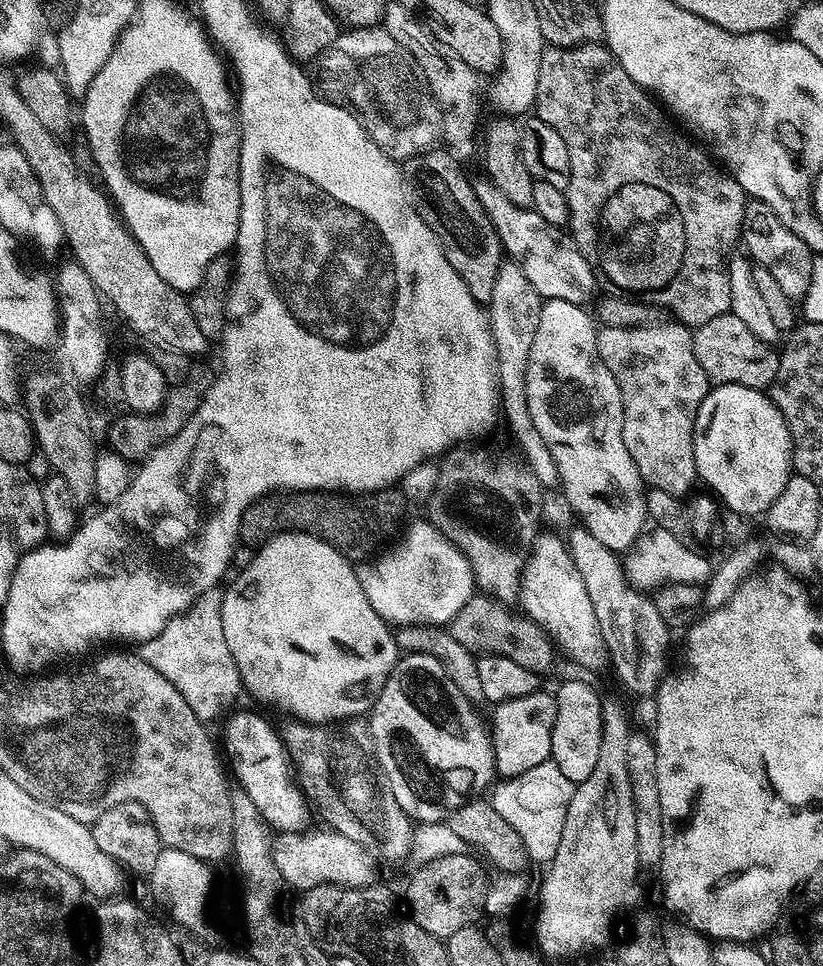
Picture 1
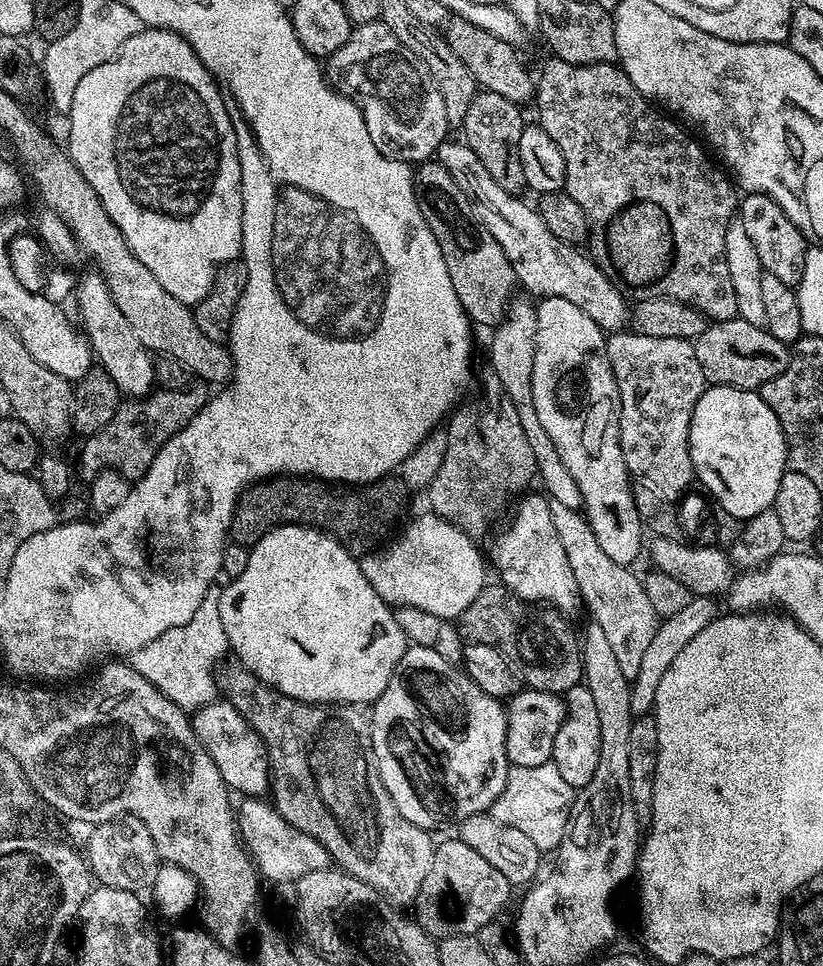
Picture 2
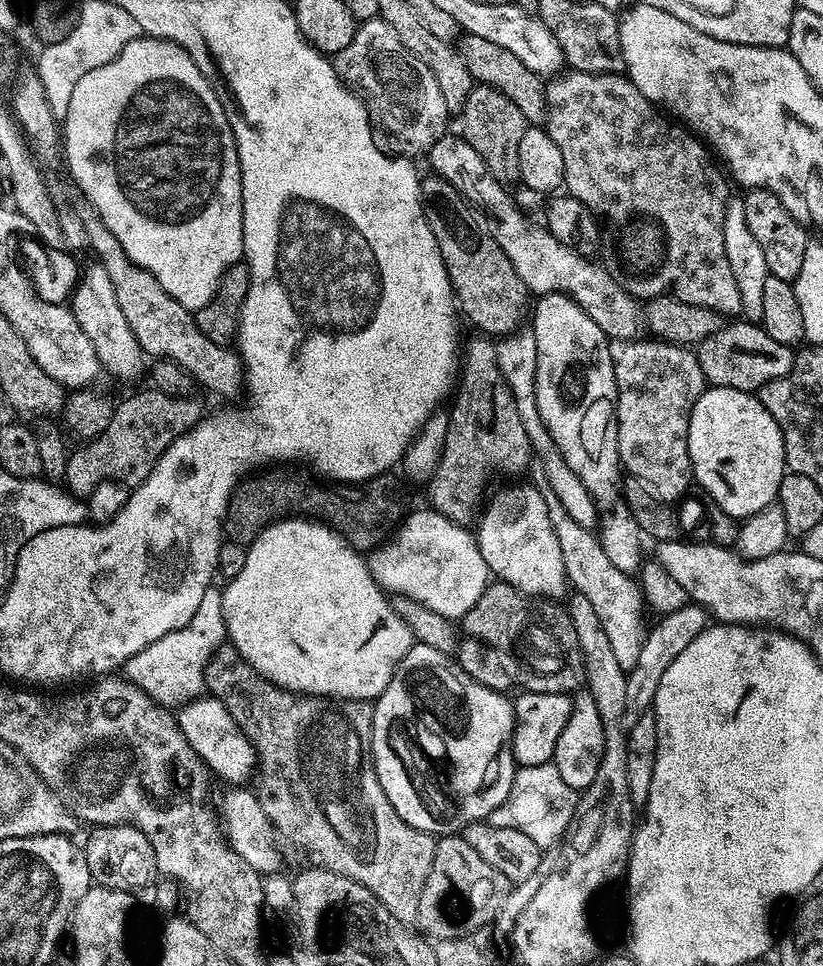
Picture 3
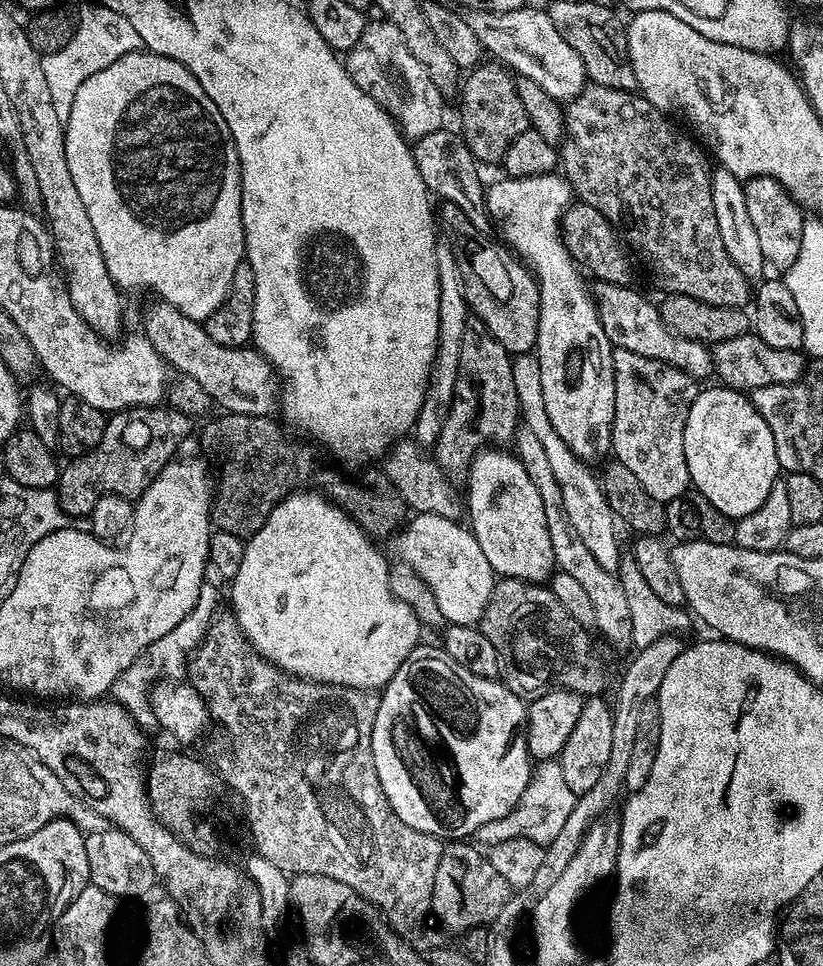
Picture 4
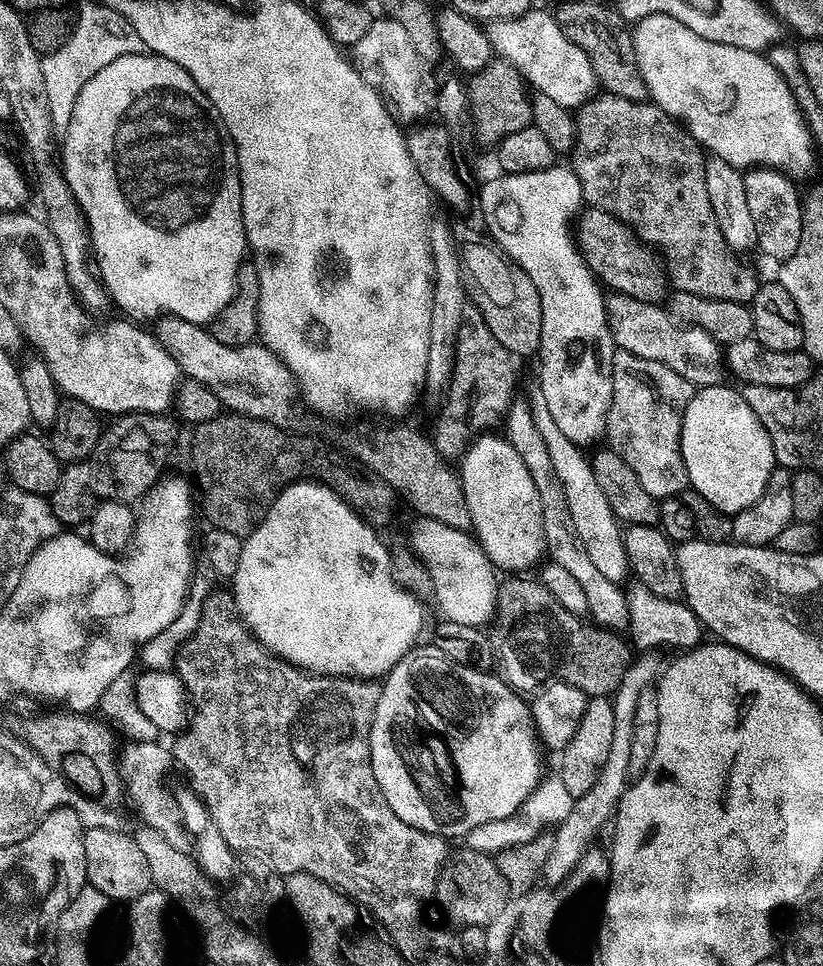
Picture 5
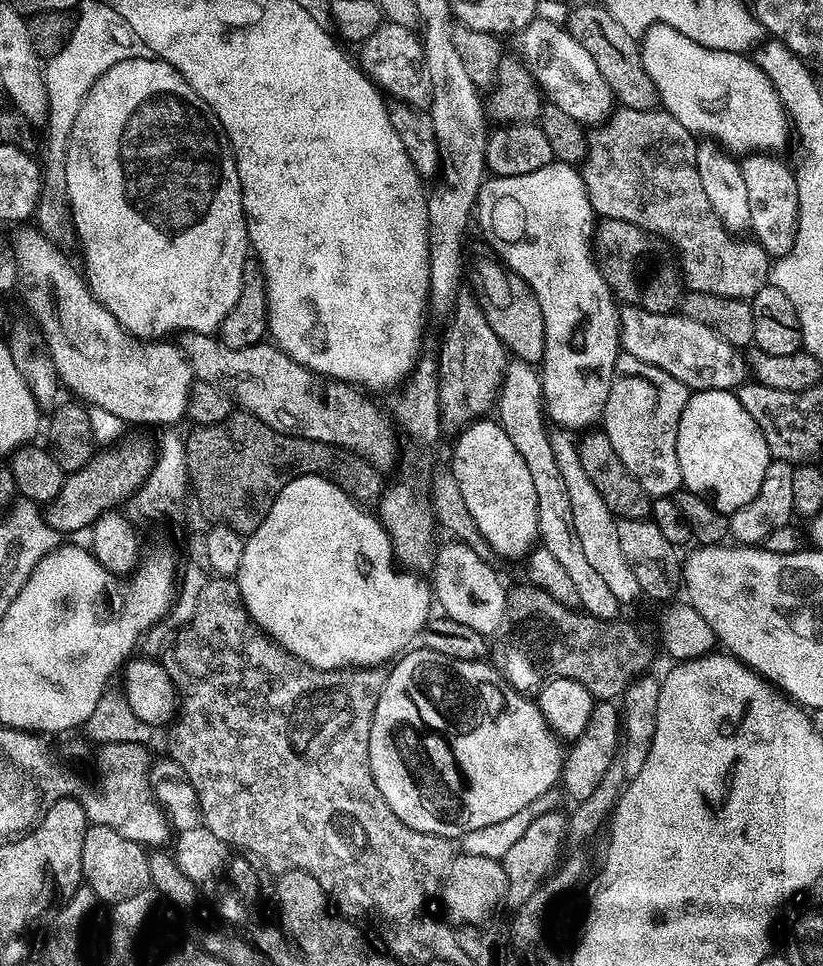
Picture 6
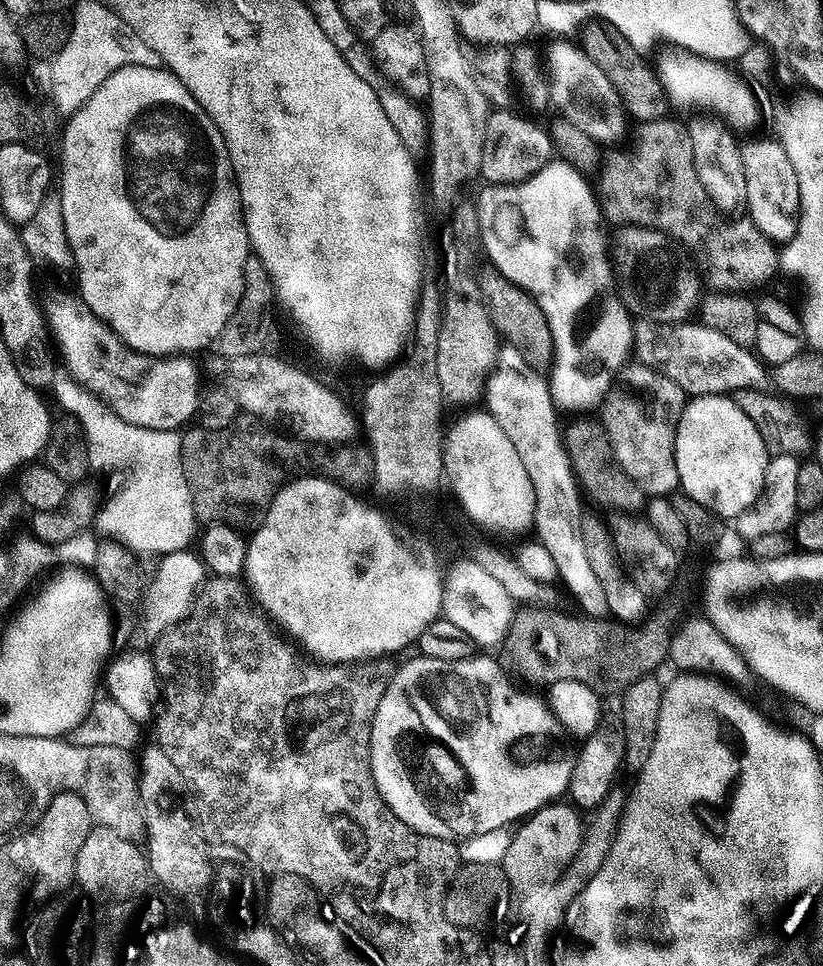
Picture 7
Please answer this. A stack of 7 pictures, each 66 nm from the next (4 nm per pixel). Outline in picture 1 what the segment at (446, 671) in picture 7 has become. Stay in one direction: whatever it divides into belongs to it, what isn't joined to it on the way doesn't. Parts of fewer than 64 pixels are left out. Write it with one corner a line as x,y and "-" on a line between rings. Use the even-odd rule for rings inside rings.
410,652
401,655
397,659
395,666
393,666
392,673
386,678
378,698
372,703
370,727
372,729
372,745
376,751
376,763
379,764
380,771
388,782
388,789
394,794
398,806
402,806
402,810
413,821
420,824
438,824
447,821
449,815
459,810
469,797
473,794
483,793
480,791
484,787
487,789
493,783
492,776
495,777
497,775
497,770
494,762
494,750
492,749
492,733
485,717
483,720
472,708
475,708
473,701
468,700
466,694
462,694
462,690
458,690
458,686
454,686
454,682
450,682
450,674
446,674
442,662
438,662
438,658
434,658
428,652

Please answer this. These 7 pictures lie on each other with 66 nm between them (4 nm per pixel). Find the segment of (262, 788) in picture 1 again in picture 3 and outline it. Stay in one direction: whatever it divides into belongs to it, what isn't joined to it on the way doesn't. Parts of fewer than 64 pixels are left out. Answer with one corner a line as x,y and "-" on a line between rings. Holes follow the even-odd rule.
201,694
195,700
179,705
174,719
186,742
190,742
190,746
198,753
213,777
221,776
222,779
228,780
224,782
229,785
240,786
247,781
244,780
247,776
249,779
253,775
256,752
244,732
234,722
232,715
224,708
224,703
215,696

